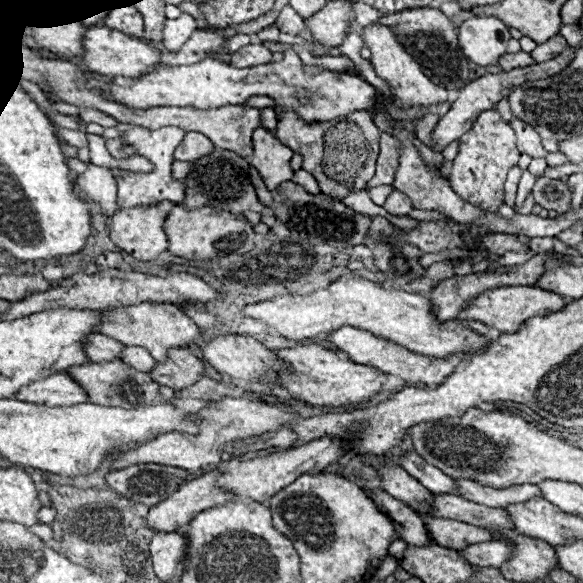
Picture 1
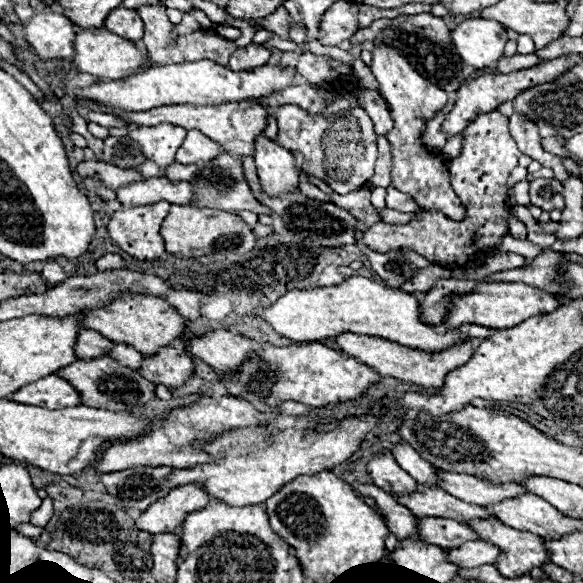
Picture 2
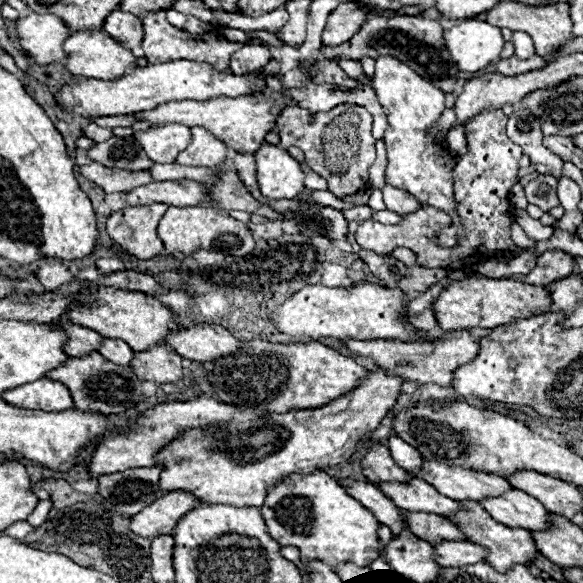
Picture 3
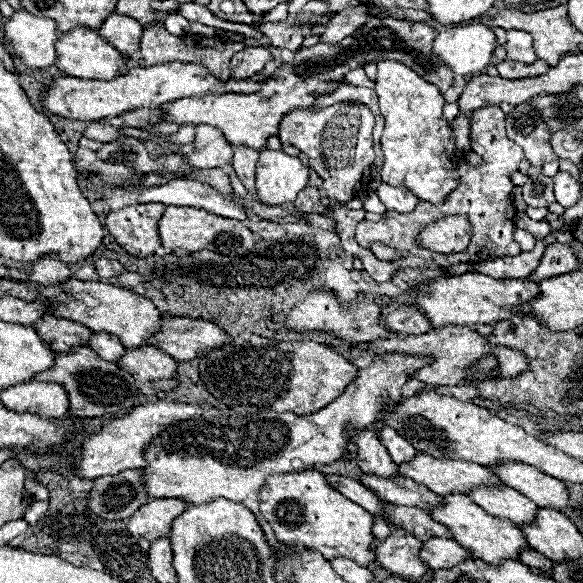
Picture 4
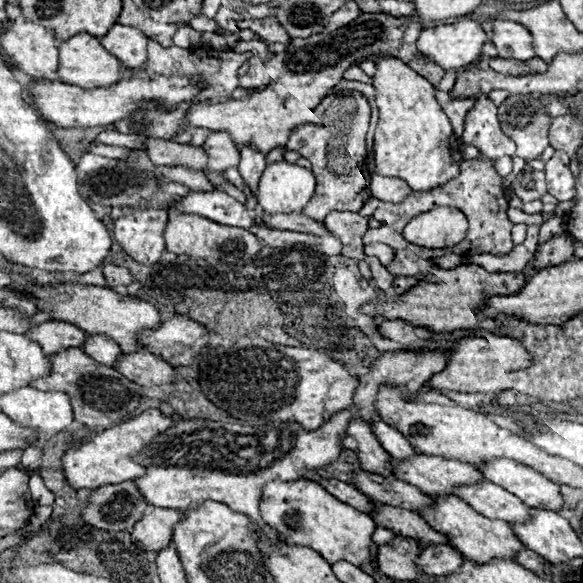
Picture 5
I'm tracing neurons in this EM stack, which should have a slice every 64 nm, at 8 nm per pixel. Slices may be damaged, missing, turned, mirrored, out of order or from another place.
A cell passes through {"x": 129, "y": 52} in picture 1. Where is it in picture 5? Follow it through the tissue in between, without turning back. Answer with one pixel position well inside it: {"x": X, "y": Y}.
{"x": 84, "y": 62}

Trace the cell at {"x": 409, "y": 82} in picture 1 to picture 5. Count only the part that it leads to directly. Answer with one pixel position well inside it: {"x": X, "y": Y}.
{"x": 413, "y": 140}

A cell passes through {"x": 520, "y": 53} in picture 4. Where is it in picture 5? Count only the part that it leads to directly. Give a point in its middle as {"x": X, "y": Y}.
{"x": 513, "y": 40}

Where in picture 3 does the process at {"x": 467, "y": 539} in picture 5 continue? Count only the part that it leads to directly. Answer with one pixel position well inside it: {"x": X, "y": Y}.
{"x": 508, "y": 546}

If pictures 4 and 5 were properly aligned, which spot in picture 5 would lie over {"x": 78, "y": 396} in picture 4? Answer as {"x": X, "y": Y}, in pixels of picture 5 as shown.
{"x": 84, "y": 403}

